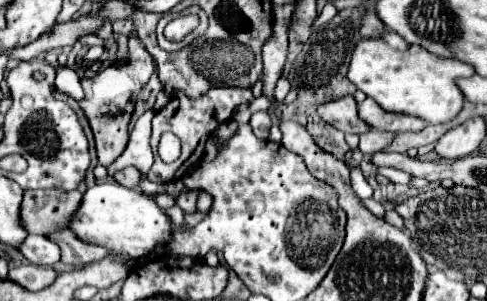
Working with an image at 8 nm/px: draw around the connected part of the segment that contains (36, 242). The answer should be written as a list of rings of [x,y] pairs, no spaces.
[[[28,235],[18,251],[34,265],[52,267],[60,261],[60,247],[44,235]]]

